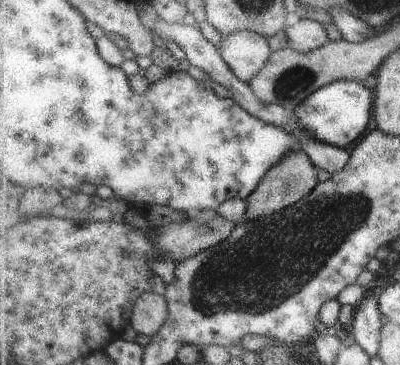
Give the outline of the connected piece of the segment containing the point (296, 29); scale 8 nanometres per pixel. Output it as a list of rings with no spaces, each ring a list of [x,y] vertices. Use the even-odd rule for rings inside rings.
[[[296,19],[285,32],[287,50],[307,54],[326,46],[330,41],[329,32],[321,22],[311,19]]]

